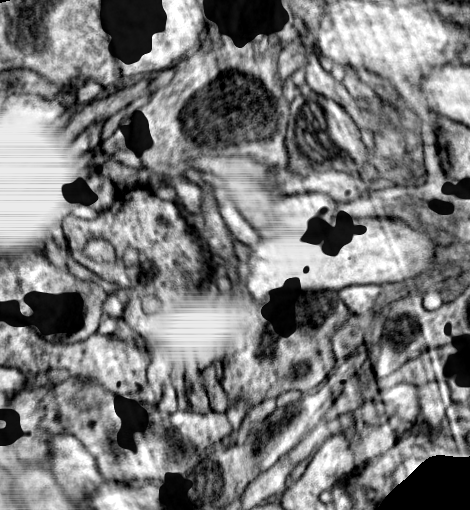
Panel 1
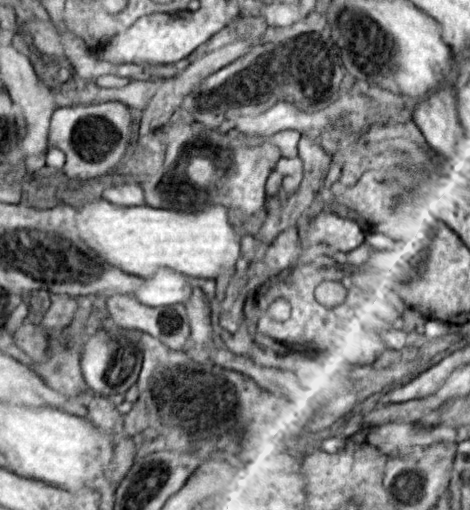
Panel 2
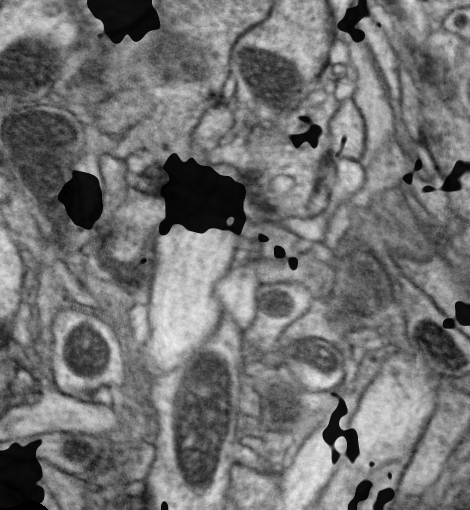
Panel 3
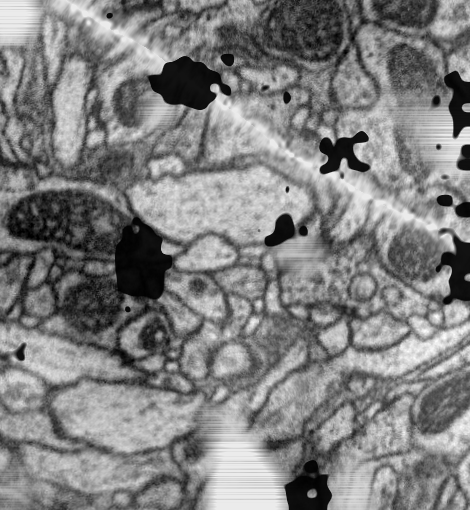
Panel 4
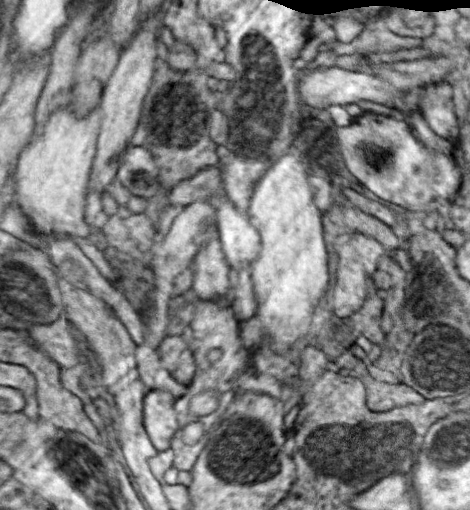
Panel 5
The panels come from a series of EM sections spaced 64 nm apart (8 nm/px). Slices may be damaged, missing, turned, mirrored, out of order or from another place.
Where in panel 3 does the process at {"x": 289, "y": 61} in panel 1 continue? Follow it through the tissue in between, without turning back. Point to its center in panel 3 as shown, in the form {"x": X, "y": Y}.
{"x": 363, "y": 337}

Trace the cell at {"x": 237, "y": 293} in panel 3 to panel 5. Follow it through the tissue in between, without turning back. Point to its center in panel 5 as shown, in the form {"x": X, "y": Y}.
{"x": 240, "y": 242}

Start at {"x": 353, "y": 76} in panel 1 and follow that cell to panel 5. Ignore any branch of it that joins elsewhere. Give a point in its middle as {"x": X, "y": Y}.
{"x": 179, "y": 144}

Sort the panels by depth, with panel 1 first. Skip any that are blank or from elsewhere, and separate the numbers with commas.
1, 2, 3, 4, 5

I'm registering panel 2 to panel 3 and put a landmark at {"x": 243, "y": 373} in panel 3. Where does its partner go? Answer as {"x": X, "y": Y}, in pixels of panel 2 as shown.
{"x": 94, "y": 297}

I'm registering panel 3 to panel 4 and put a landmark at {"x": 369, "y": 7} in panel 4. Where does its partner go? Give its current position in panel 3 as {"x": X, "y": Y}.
{"x": 33, "y": 89}

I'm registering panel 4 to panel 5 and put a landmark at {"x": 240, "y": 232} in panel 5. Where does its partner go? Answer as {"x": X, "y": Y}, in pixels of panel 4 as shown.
{"x": 210, "y": 253}

